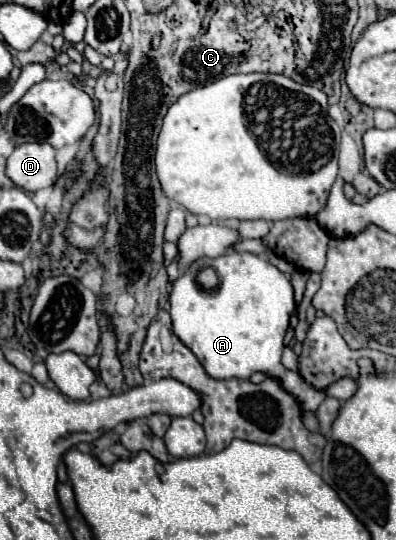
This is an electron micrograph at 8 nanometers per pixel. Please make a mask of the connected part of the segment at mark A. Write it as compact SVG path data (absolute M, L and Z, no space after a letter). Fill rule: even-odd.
M227 252L219 258L203 258L197 260L187 268L183 276L171 286L171 318L173 318L173 332L177 338L197 356L201 366L211 378L229 380L229 378L249 378L253 372L265 372L267 376L283 382L283 388L295 396L303 410L315 410L323 400L325 392L307 384L299 374L287 374L287 368L281 364L283 352L283 338L289 326L289 316L293 312L293 286L287 274L279 272L267 260L257 258L255 254L247 252ZM203 268L213 268L219 274L219 284L215 288L203 288L197 280Z

